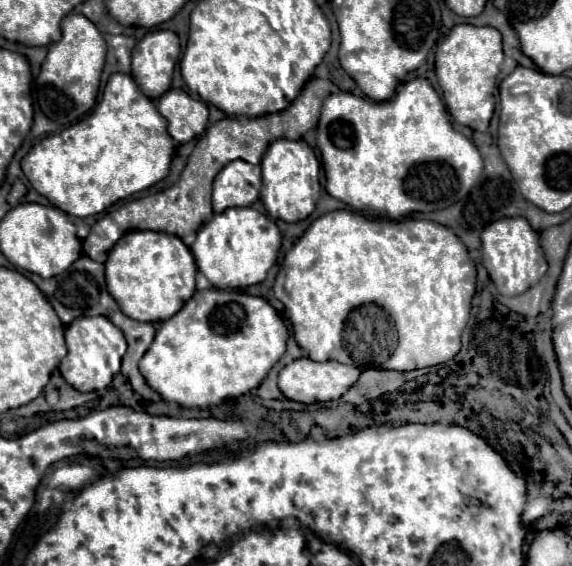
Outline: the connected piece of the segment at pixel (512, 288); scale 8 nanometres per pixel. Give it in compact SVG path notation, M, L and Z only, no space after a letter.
M505 217L491 223L481 233L483 265L501 295L521 295L535 285L547 271L547 261L539 245L539 233L523 217Z

